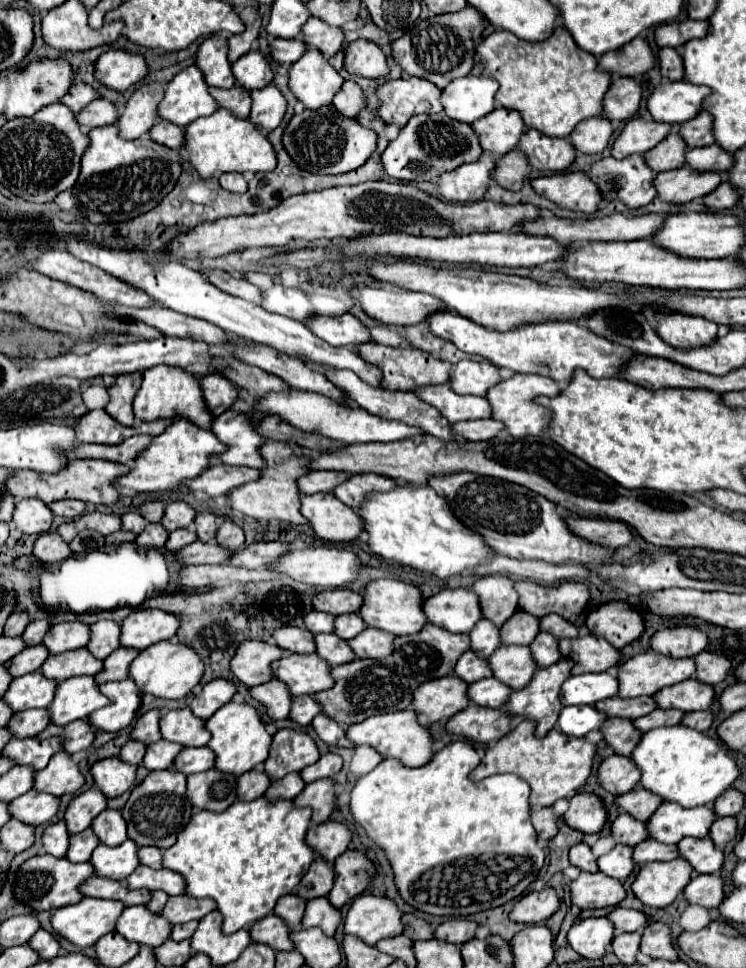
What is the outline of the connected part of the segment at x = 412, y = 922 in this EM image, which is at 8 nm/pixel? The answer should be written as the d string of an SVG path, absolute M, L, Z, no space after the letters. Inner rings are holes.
M404 914L404 916L402 916L402 924L404 924L404 932L402 932L402 934L404 934L406 938L410 938L412 942L432 938L432 928L430 928L430 924L428 924L426 920L414 916L414 914Z

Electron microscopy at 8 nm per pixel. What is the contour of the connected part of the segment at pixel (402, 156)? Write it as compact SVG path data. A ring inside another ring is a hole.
M444 112L438 114L420 114L410 118L410 122L400 130L388 148L380 154L380 162L388 176L406 182L434 182L442 172L456 170L466 162L476 162L482 154L476 134L464 122L448 118Z

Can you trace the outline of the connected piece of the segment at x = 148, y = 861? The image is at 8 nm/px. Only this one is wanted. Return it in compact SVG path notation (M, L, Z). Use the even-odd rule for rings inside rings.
M142 846L138 850L138 860L140 860L140 864L158 870L158 868L162 868L162 850L158 850L156 846Z

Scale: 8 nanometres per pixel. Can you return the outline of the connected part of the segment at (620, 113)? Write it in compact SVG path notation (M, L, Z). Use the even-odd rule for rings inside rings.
M616 76L604 94L602 100L602 114L610 120L630 120L642 100L642 86L634 78L622 78Z

